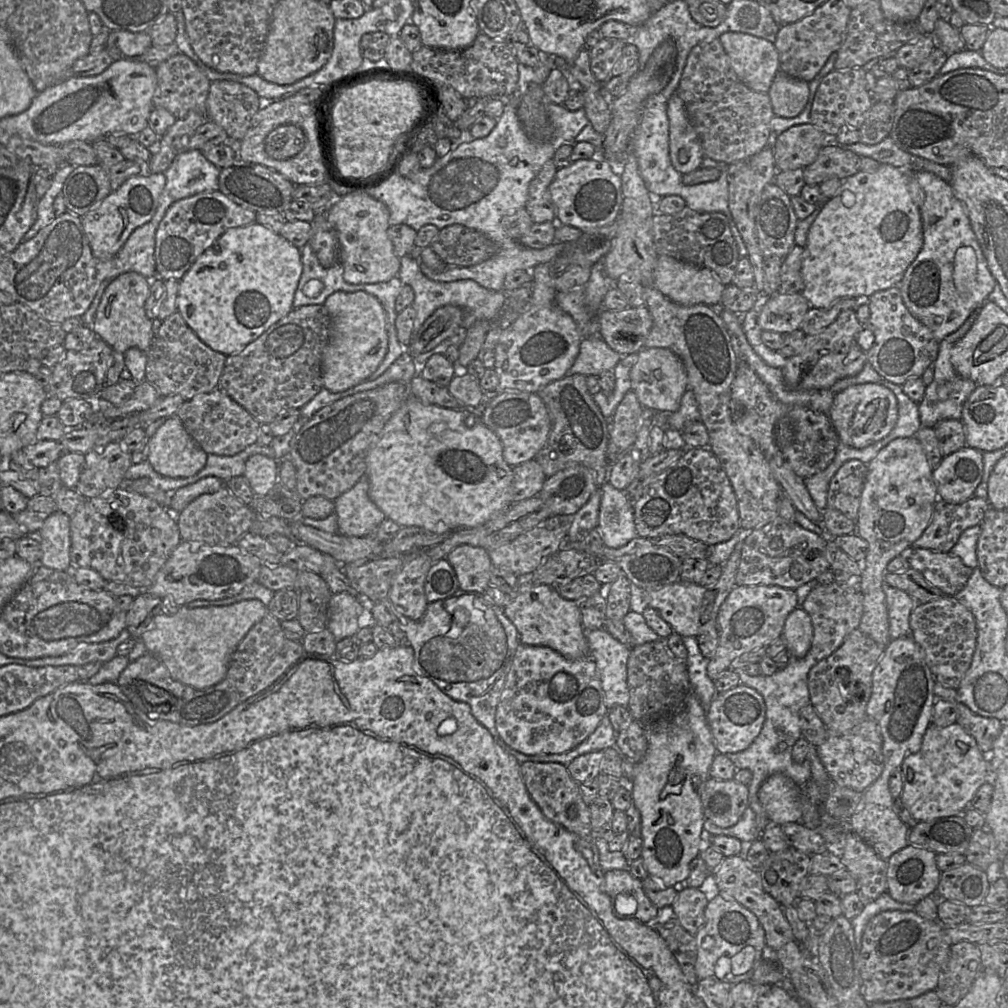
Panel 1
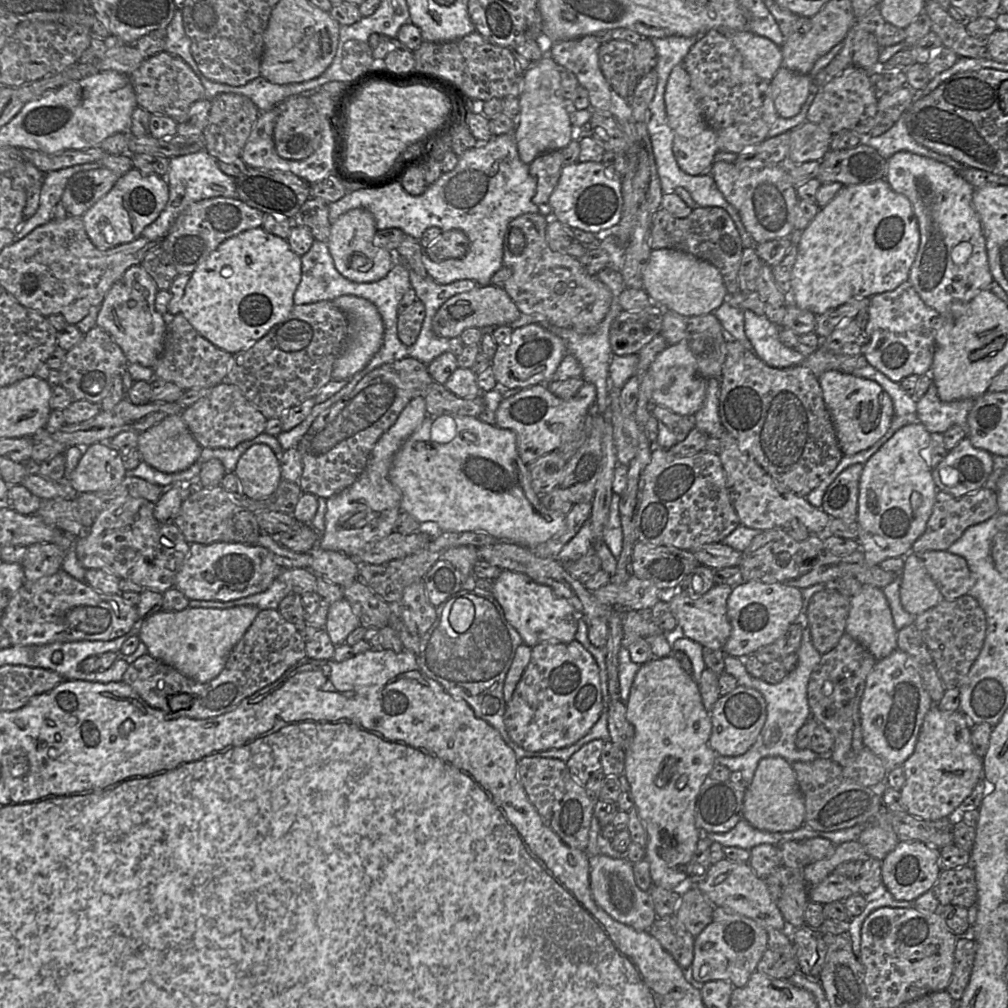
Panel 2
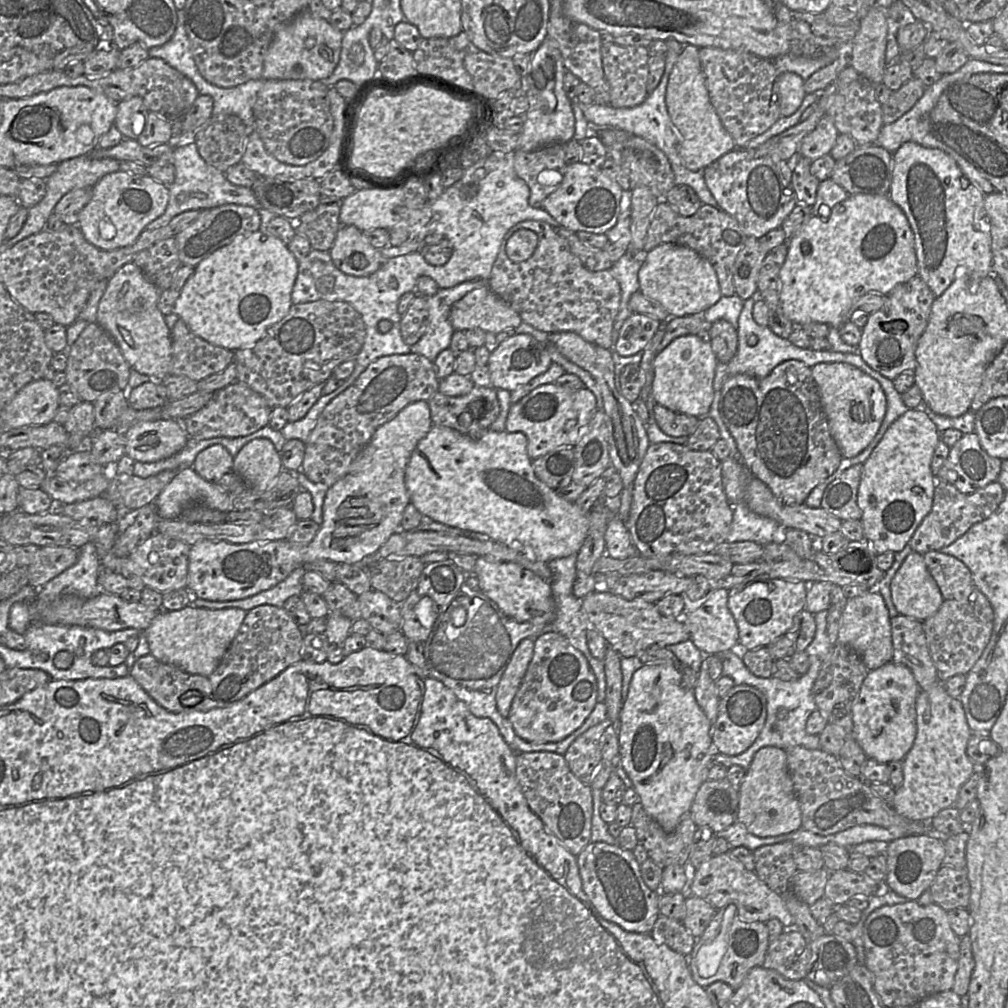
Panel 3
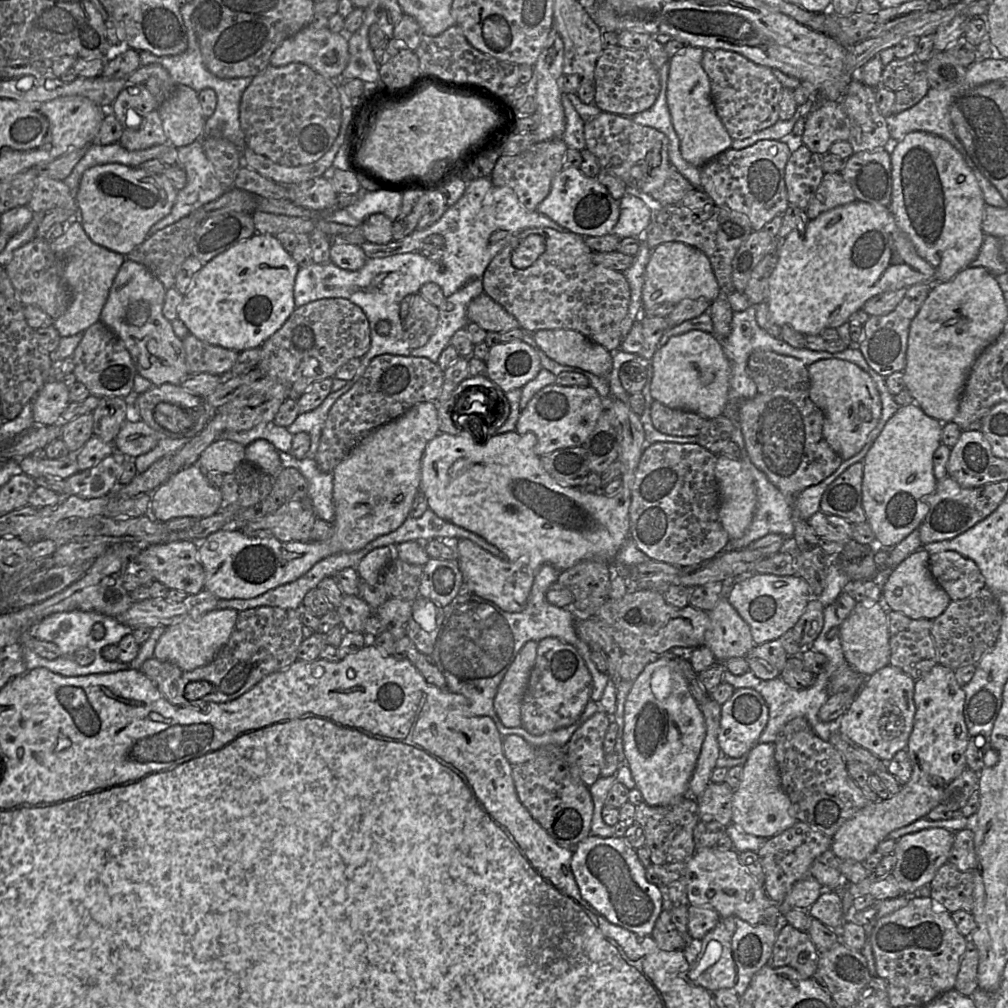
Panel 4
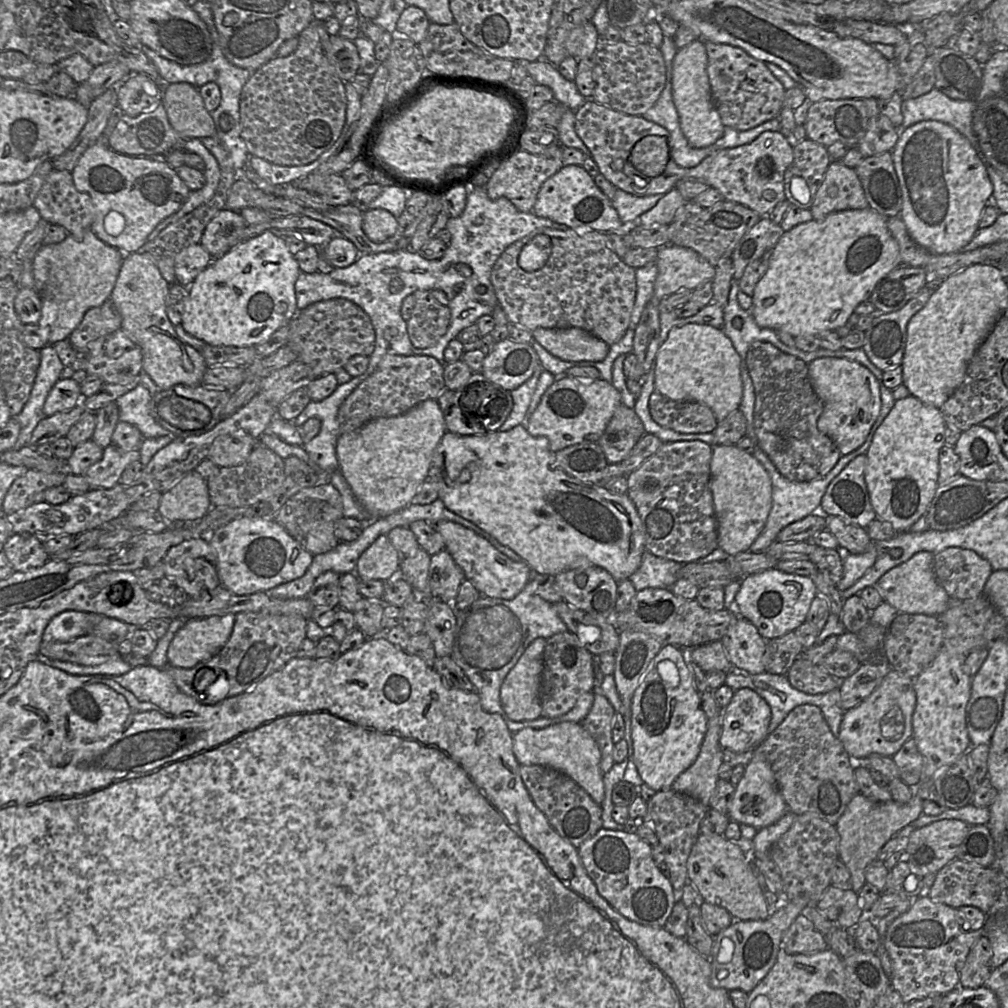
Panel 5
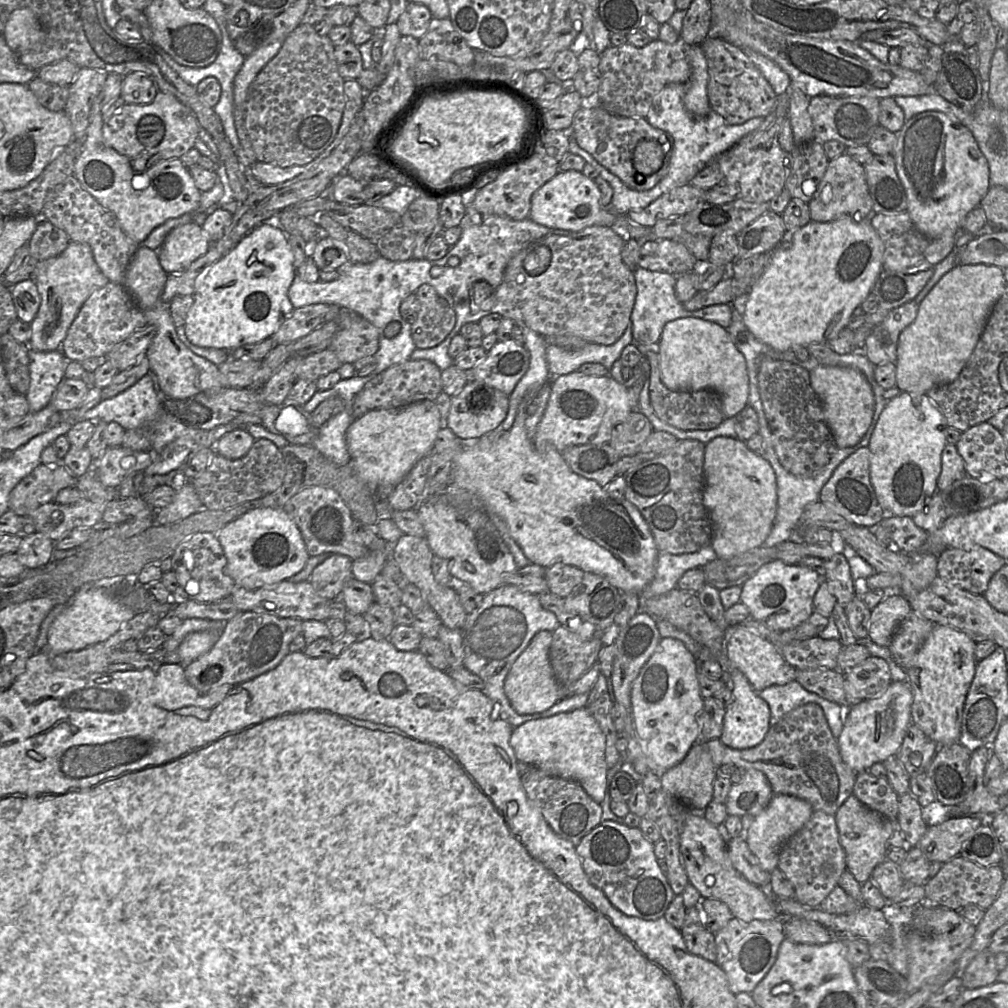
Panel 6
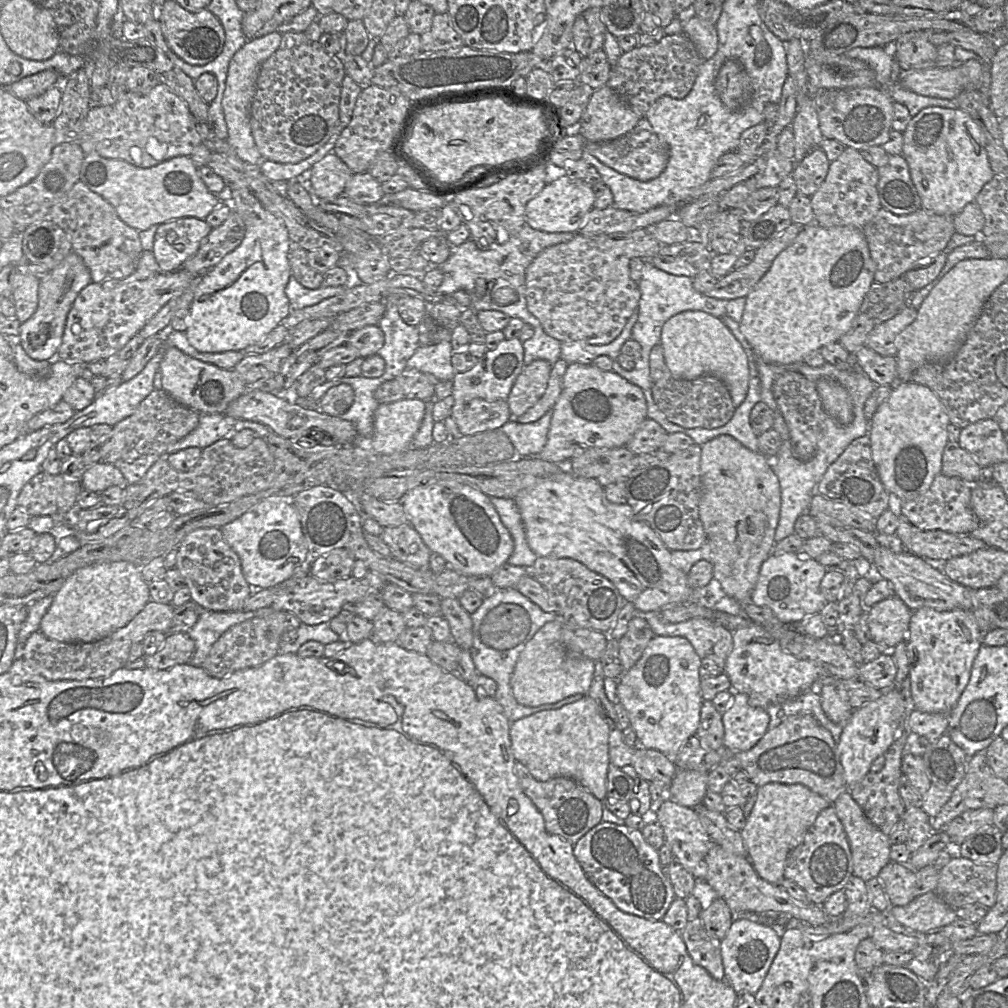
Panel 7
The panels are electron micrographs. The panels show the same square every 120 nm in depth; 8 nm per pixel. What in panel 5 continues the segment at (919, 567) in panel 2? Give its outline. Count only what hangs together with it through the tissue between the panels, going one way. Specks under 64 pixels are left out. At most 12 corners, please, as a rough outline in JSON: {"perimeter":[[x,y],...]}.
{"perimeter":[[918,552],[876,586],[899,613],[940,616],[951,597],[934,554]]}

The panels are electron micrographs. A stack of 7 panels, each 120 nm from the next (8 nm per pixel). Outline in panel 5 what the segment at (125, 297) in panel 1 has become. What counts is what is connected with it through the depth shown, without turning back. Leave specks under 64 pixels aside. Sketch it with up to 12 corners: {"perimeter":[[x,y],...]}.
{"perimeter":[[150,254],[125,255],[110,300],[160,390],[201,385]]}

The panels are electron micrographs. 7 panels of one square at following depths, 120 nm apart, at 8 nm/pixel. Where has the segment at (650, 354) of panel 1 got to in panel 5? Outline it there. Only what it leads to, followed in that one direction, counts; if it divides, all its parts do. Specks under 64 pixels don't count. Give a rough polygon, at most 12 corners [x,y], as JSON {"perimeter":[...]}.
{"perimeter":[[670,329],[654,390],[709,407],[743,394],[740,356],[722,329]]}

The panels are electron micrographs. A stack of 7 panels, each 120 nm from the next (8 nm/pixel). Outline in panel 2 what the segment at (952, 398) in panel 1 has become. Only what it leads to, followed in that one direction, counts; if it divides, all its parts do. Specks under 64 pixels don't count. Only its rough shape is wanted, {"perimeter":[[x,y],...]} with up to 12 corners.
{"perimeter":[[932,382],[917,402],[930,433],[967,427],[975,399],[943,402]]}

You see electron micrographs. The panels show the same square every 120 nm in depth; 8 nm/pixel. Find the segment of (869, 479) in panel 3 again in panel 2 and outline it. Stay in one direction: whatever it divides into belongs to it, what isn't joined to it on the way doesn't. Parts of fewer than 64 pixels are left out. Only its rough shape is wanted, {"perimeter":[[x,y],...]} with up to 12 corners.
{"perimeter":[[917,421],[864,464],[858,541],[869,565],[905,557],[938,488]]}

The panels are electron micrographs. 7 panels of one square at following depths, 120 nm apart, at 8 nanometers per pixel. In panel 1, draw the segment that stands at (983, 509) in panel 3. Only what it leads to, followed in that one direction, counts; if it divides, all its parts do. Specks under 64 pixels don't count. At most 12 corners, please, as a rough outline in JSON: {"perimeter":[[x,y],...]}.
{"perimeter":[[977,496],[937,500],[930,524],[912,547],[949,552],[990,507]]}

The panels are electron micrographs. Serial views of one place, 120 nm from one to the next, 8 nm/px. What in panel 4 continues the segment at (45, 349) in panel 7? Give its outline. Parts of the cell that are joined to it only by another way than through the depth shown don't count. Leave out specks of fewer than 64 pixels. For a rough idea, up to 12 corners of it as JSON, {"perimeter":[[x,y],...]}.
{"perimeter":[[77,216],[50,240],[71,293],[61,337],[100,320],[126,256],[94,243]]}

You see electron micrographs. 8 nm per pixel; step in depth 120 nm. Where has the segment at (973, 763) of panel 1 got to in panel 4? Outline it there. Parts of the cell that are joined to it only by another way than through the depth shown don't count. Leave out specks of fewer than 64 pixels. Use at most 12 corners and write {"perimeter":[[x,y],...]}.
{"perimeter":[[937,663],[916,680],[913,768],[897,794],[839,828],[831,848],[863,862],[925,818],[967,768],[965,691]]}

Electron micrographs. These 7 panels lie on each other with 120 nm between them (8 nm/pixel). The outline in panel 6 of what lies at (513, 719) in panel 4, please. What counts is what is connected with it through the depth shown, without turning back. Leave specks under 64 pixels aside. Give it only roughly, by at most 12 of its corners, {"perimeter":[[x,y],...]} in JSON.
{"perimeter":[[539,631],[513,663],[504,691],[518,714],[589,693],[596,662],[570,687],[553,672],[552,632]]}

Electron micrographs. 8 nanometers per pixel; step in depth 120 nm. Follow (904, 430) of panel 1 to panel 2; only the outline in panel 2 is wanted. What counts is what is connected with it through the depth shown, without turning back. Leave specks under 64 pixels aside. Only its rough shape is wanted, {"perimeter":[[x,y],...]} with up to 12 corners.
{"perimeter":[[871,366],[852,375],[877,382],[890,395],[894,414],[882,440],[915,423],[917,402],[901,385]]}

